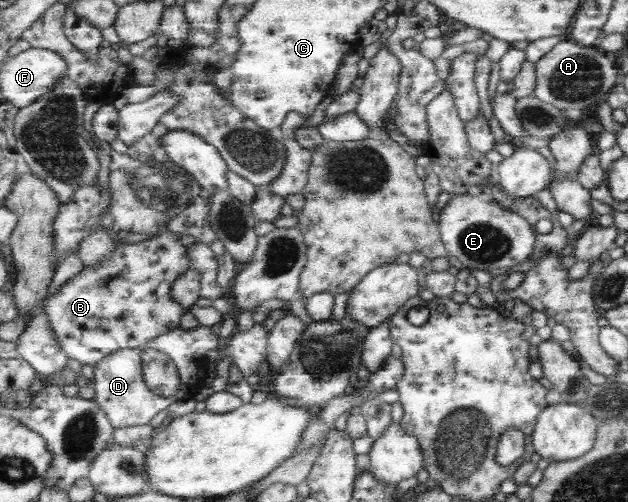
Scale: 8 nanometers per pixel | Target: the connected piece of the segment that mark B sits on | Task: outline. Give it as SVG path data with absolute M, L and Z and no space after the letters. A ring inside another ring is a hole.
M164 231L144 242L117 243L110 258L105 258L93 266L84 266L81 272L68 279L48 299L43 311L50 319L55 339L58 339L59 345L71 359L95 367L115 351L143 347L151 339L179 329L183 313L191 311L173 298L177 279L191 269L190 248L179 243L180 236L180 233Z

